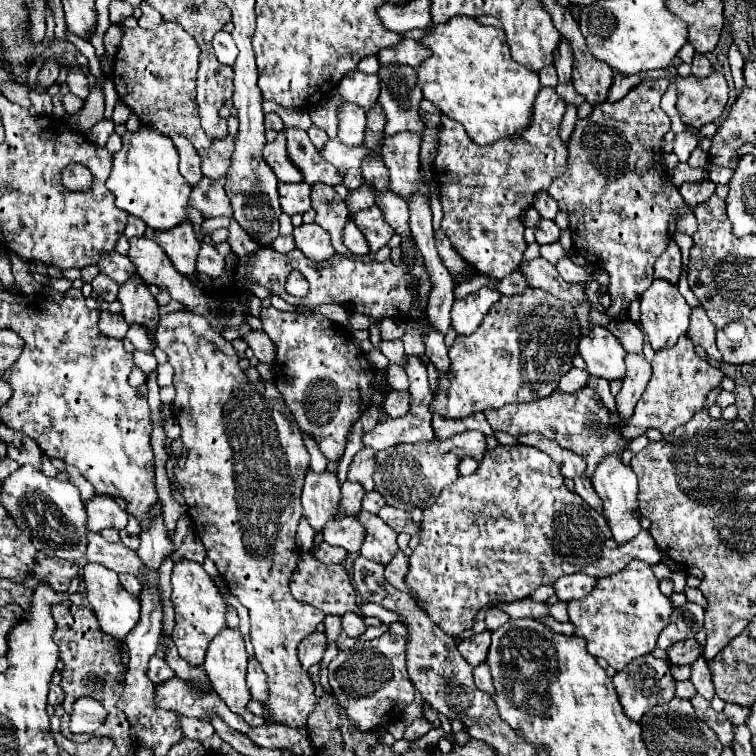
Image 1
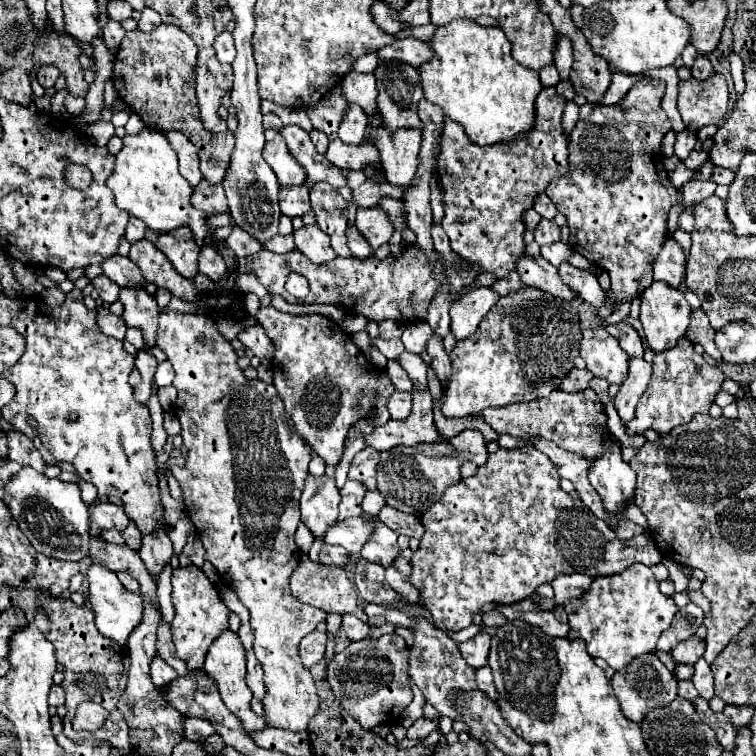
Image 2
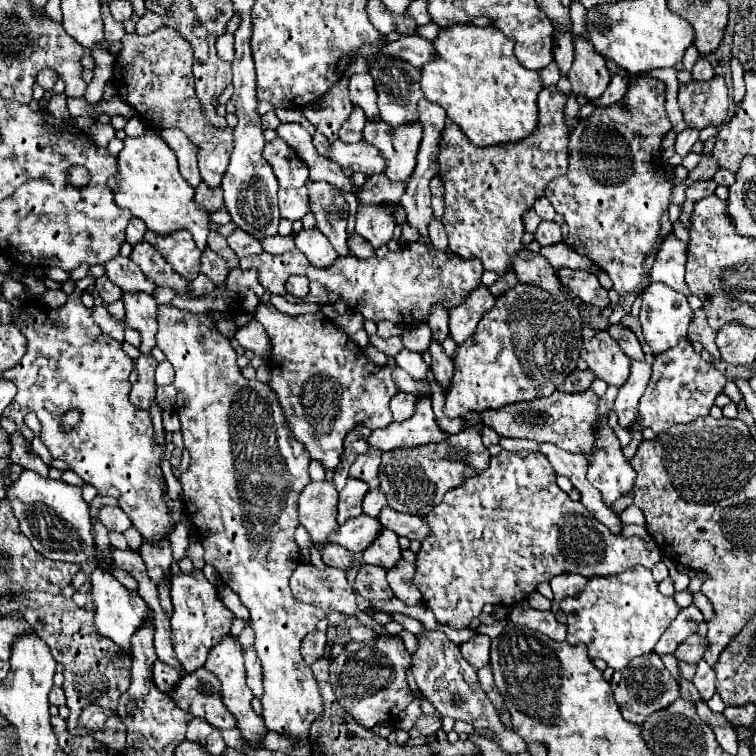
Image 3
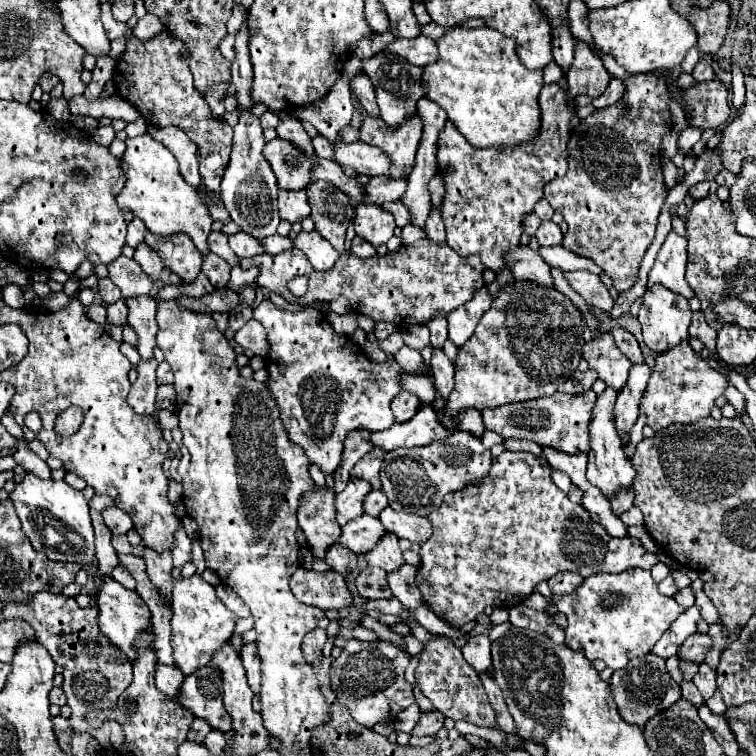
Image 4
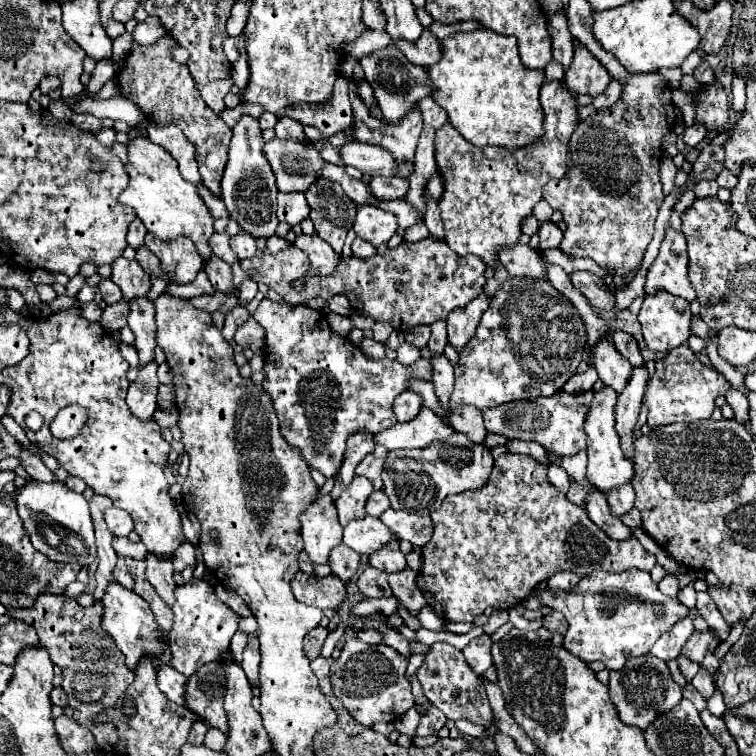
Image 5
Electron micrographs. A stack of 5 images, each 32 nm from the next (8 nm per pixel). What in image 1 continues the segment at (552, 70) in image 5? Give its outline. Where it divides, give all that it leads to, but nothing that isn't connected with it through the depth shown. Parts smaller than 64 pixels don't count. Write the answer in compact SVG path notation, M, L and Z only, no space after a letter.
M548 66L548 68L542 68L540 72L538 72L538 76L540 76L540 84L542 86L556 86L558 84L558 76L556 76L556 68L554 66Z

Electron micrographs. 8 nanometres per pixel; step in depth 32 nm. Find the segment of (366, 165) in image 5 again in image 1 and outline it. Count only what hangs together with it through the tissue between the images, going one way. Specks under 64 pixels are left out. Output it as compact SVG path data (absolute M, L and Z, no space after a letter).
M330 138L324 144L324 148L322 148L324 160L328 160L330 164L334 164L340 172L344 172L348 168L358 168L366 154L368 154L368 150L364 146L350 148L350 146L342 144L338 138Z

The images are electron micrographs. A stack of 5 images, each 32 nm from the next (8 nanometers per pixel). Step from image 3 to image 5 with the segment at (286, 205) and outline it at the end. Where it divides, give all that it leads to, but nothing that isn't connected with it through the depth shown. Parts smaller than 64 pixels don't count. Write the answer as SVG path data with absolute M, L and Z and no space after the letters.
M280 192L278 194L278 220L286 222L290 226L300 224L304 218L308 218L310 208L306 202L304 192Z

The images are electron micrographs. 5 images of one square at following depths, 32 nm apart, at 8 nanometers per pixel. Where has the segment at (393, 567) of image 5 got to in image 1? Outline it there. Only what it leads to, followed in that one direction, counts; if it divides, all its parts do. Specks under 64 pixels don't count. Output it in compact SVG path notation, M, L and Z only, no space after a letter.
M360 510L358 520L360 524L364 524L364 530L366 530L366 538L364 538L360 554L368 560L388 564L398 550L396 532L376 514L370 514L366 510Z

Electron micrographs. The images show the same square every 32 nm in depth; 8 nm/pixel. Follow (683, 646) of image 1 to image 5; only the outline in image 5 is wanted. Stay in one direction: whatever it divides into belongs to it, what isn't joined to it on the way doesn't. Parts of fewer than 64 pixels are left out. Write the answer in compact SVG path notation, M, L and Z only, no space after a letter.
M694 632L688 638L688 642L684 644L682 654L686 658L690 658L692 662L698 662L700 664L708 652L714 652L716 650L716 646L718 646L718 642L716 642L716 638L710 632L704 632L704 634Z

